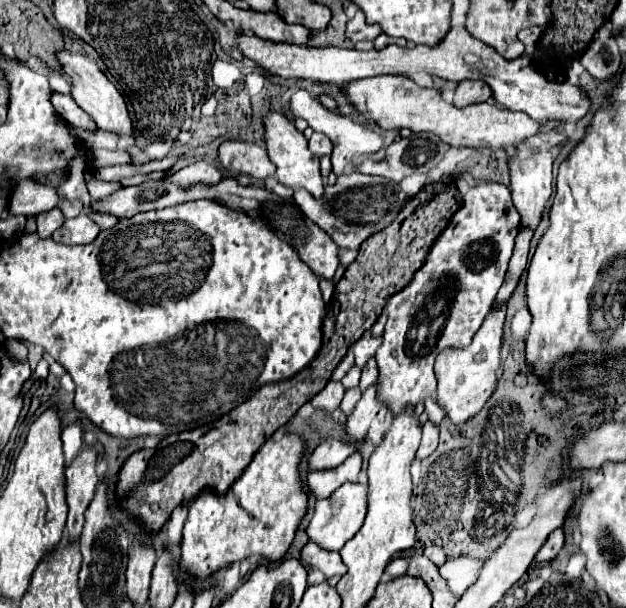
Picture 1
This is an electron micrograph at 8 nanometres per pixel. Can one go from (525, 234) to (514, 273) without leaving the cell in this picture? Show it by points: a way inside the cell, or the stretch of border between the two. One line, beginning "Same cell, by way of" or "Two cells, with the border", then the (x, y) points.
Same cell, by way of (518, 253)

